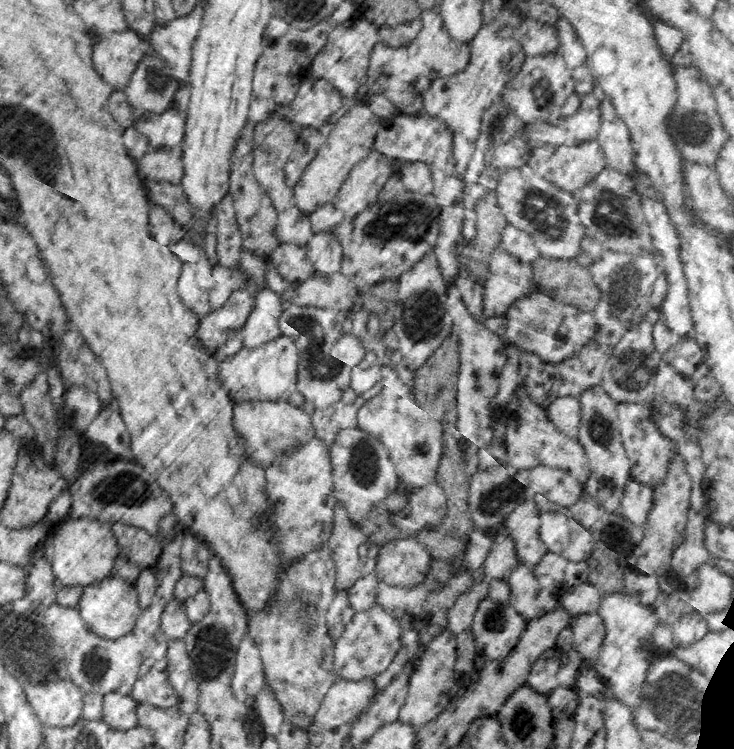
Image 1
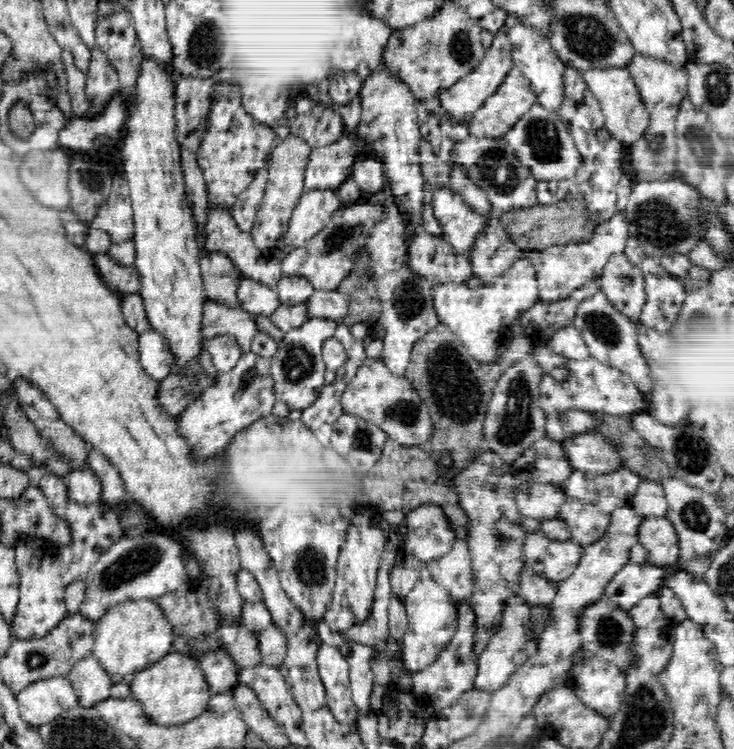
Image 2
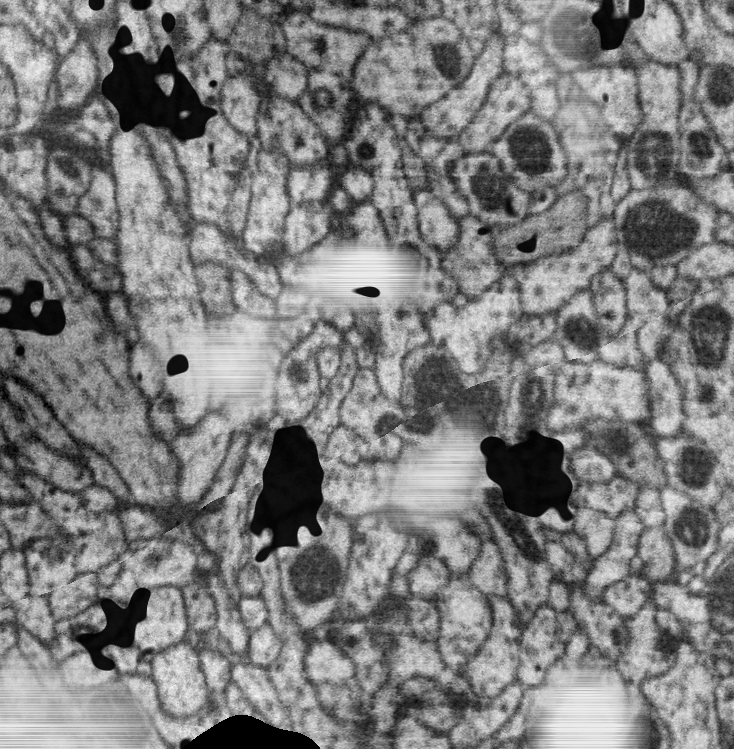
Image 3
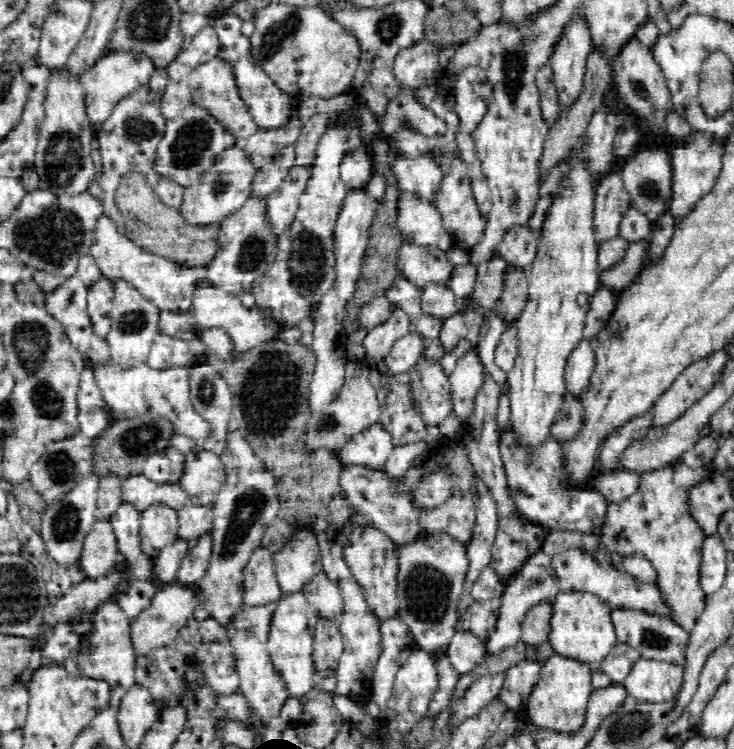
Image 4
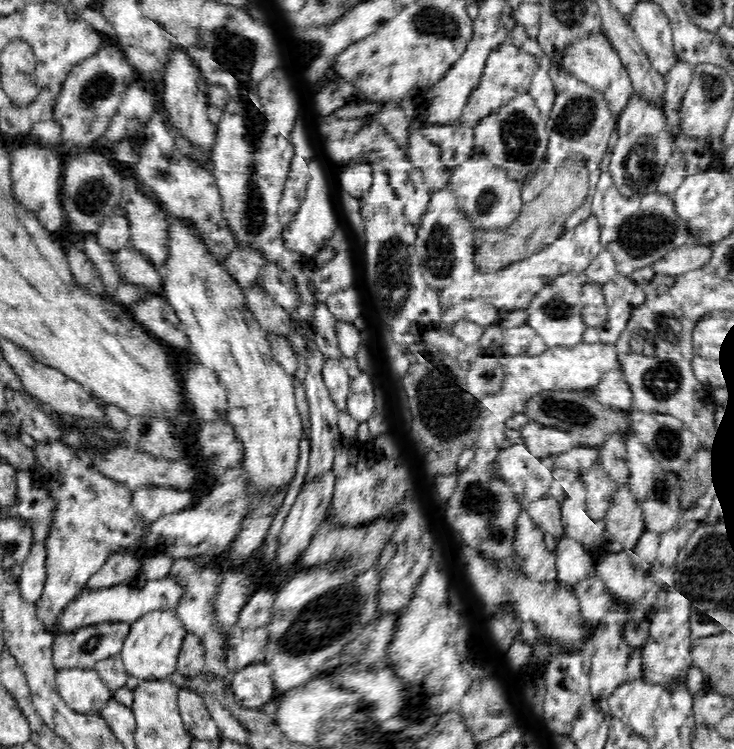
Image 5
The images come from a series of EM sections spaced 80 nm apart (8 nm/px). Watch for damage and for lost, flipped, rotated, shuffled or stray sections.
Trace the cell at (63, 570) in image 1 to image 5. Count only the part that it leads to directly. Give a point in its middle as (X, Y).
(152, 649)

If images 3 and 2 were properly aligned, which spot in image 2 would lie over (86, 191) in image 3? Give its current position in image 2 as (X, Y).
(107, 202)

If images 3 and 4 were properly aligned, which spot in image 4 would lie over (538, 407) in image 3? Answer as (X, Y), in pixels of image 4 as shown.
(203, 410)

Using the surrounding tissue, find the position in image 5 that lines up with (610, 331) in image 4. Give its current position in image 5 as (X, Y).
(154, 344)

